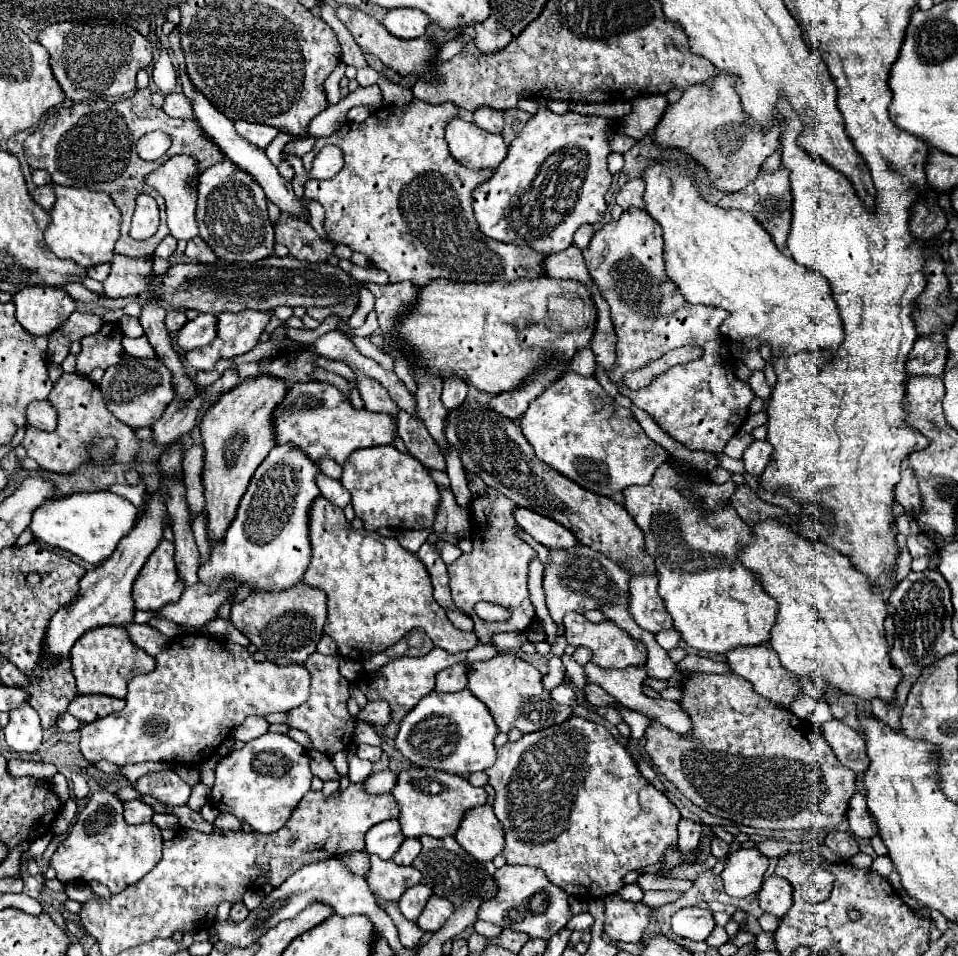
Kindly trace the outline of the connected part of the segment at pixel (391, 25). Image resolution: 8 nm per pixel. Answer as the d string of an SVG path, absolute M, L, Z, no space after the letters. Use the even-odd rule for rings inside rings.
M392 9L386 13L382 25L400 39L416 39L426 33L430 17L418 9Z

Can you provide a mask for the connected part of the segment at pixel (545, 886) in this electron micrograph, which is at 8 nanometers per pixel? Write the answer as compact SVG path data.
M504 865L494 873L494 879L500 891L492 899L482 903L478 919L494 923L498 927L508 927L512 931L522 931L530 937L540 937L540 939L550 939L568 923L568 919L572 919L566 891L552 885L544 875L544 871L536 867Z

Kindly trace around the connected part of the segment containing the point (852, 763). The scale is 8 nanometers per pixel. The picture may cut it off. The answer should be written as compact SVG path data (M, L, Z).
M832 719L822 725L822 735L842 765L852 769L854 773L862 773L868 767L864 739L856 729L852 729L844 721Z

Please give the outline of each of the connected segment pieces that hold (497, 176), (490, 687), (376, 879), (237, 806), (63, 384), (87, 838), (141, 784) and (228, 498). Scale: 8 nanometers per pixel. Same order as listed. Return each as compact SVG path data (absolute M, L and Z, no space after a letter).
M542 107L522 129L522 133L510 143L506 159L498 165L494 175L478 185L472 193L472 207L478 229L484 237L512 243L518 247L532 247L538 253L560 253L572 245L572 235L582 223L596 223L606 211L604 195L610 187L612 175L606 167L610 153L608 133L614 133L616 121L596 115L580 115L568 111L564 115L552 113Z
M500 651L496 657L480 663L468 663L468 689L476 695L494 717L498 729L508 733L512 727L520 729L522 733L532 733L556 725L572 715L572 707L558 705L552 701L550 693L542 687L540 671L530 665L528 661L520 659L516 653Z
M368 855L370 869L366 873L366 883L372 891L372 895L386 899L386 901L398 901L400 895L410 889L412 885L418 885L422 875L414 867L400 867L392 859L382 861L376 855Z
M268 731L218 761L216 783L210 797L218 811L236 815L258 833L274 833L290 819L290 813L304 793L310 791L310 781L308 751L288 735Z
M64 373L56 383L54 389L48 395L48 401L58 411L58 427L54 433L40 431L36 427L28 427L24 435L24 449L28 457L32 457L42 469L54 471L54 473L76 473L82 465L90 463L92 457L88 453L88 443L94 439L114 437L116 439L116 451L112 453L112 463L134 463L140 453L140 439L136 437L136 431L124 423L120 423L112 413L108 413L104 405L104 397L100 389L78 373Z
M96 791L80 811L68 837L60 841L50 859L56 879L68 881L98 881L112 893L120 893L128 885L140 881L162 857L162 835L154 823L130 825L124 821L124 805L112 791Z
M174 771L146 773L136 781L136 791L150 795L164 805L186 805L190 797L190 787Z
M264 375L242 381L236 389L232 389L232 393L220 397L220 401L208 409L204 421L200 423L206 451L202 485L206 495L208 537L212 541L220 541L220 537L224 537L224 529L228 529L228 521L232 521L232 515L236 515L236 507L248 487L248 481L252 479L252 473L274 447L272 411L282 401L286 389L288 387L284 381Z

